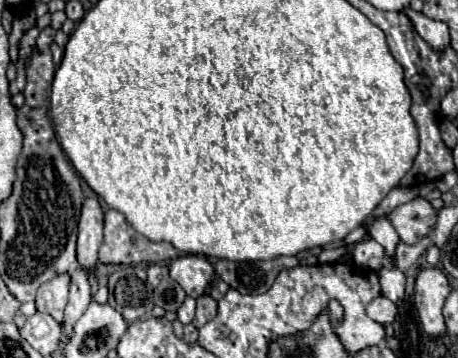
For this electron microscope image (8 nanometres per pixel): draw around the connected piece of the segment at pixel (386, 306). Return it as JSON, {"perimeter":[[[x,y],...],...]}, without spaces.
{"perimeter":[[[385,296],[375,298],[375,300],[367,306],[367,316],[369,316],[371,320],[375,320],[377,324],[381,324],[381,326],[393,324],[395,314],[397,314],[397,306],[395,306],[391,300],[387,300]]]}

